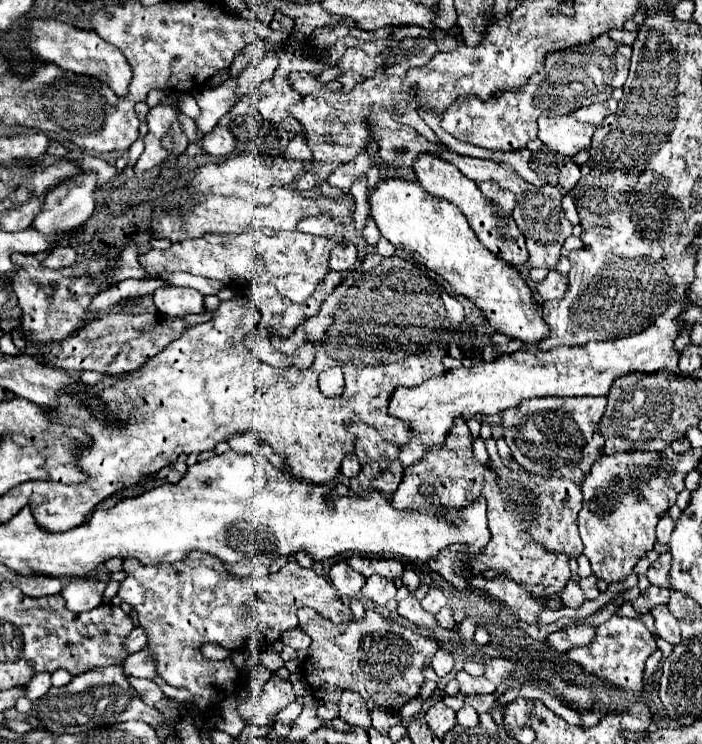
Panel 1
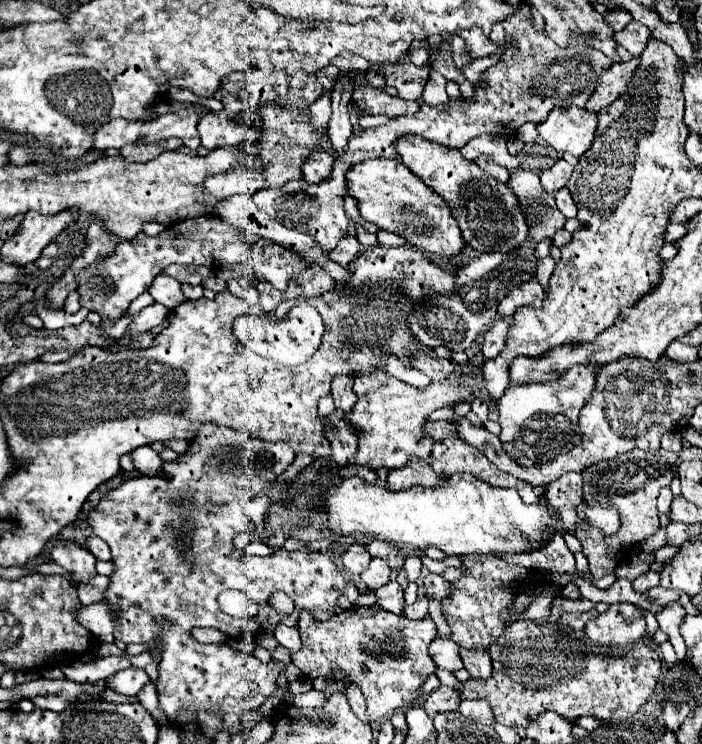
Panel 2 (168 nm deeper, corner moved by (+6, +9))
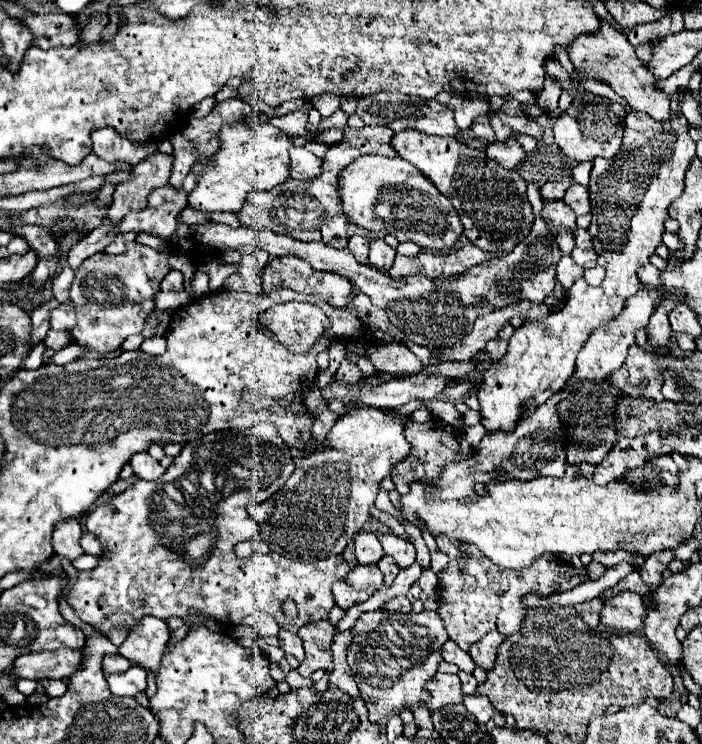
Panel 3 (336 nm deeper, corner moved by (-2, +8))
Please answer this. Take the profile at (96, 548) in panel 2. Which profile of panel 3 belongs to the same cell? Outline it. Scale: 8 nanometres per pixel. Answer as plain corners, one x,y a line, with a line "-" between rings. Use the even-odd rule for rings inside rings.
85,532
85,534
83,534
81,546
85,546
87,554
95,554
95,556
103,556
103,554
105,554
103,542
99,540
99,536
95,536
95,534
91,534
91,532

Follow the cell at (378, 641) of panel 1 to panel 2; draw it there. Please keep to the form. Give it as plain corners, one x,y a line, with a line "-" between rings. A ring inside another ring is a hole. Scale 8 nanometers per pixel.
361,607
349,611
349,617
335,615
327,621
317,621
303,611
297,629
303,647
291,653
293,665
309,679
317,675
327,677
333,669
341,669
363,691
369,721
391,717
405,705
417,703
423,695
421,685
435,673
435,663
427,653
429,643
437,637
437,627
431,617
409,621
403,615
377,607

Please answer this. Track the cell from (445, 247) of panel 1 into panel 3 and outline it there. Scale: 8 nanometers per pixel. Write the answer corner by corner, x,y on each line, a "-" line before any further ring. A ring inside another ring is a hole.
361,156
341,174
341,200
349,220
365,230
415,242
423,250
449,250
463,236
463,224
451,202
407,160

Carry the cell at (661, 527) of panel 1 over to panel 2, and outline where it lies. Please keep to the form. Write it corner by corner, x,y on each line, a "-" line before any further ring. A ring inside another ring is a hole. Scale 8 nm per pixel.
663,487
661,493
659,493
659,499
657,499
657,507
661,513
667,513
669,507
671,507
671,501
673,501
673,493
669,487

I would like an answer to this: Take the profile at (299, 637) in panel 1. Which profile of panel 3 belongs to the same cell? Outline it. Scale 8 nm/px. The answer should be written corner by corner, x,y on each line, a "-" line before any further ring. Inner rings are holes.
281,629
279,632
281,648
285,654
293,654
299,662
305,658
305,650
303,650
303,642
296,633

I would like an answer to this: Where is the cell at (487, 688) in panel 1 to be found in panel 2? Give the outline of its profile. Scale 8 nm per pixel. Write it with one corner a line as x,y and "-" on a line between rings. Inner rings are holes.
461,649
461,659
465,663
465,669
473,675
473,677
481,677
487,679
491,675
491,659
487,651
467,651

